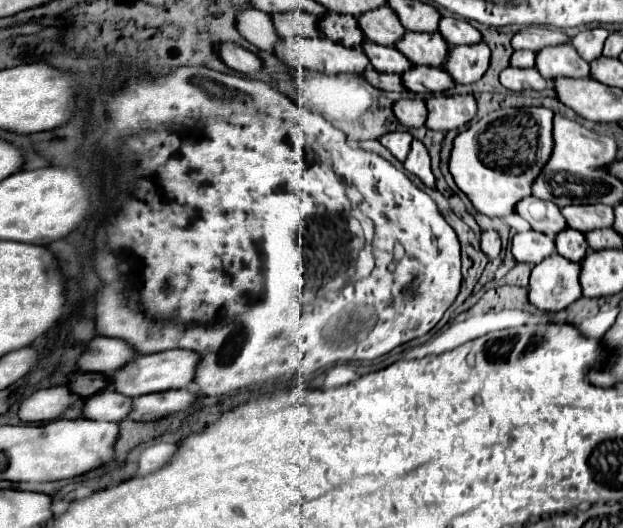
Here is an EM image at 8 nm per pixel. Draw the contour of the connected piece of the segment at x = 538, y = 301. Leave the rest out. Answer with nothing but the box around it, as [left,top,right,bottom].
[529,252,581,312]

